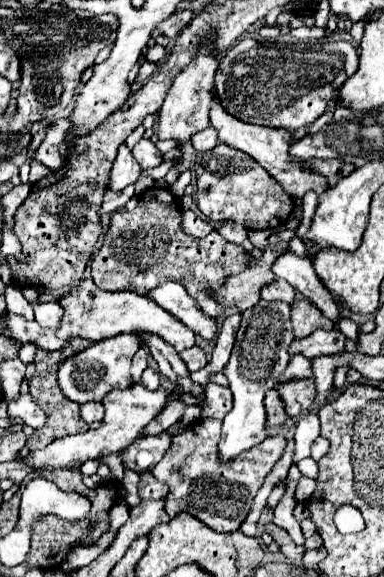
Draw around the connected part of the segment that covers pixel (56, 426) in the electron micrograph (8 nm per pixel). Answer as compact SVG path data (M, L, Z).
M71 338L61 350L57 352L43 352L43 350L37 350L35 354L35 360L31 364L27 364L27 374L25 374L25 382L29 382L29 394L33 396L33 400L43 408L47 420L41 428L37 428L33 432L33 436L29 436L27 440L27 448L29 450L37 450L37 448L45 448L49 442L57 440L57 438L63 438L63 436L69 436L69 434L79 434L79 432L85 432L89 426L81 420L79 416L79 404L77 402L71 402L69 398L65 398L65 394L61 392L59 384L57 384L57 370L59 366L73 354L79 354L83 352L85 348L89 348L93 342L91 340L85 340L85 338Z

